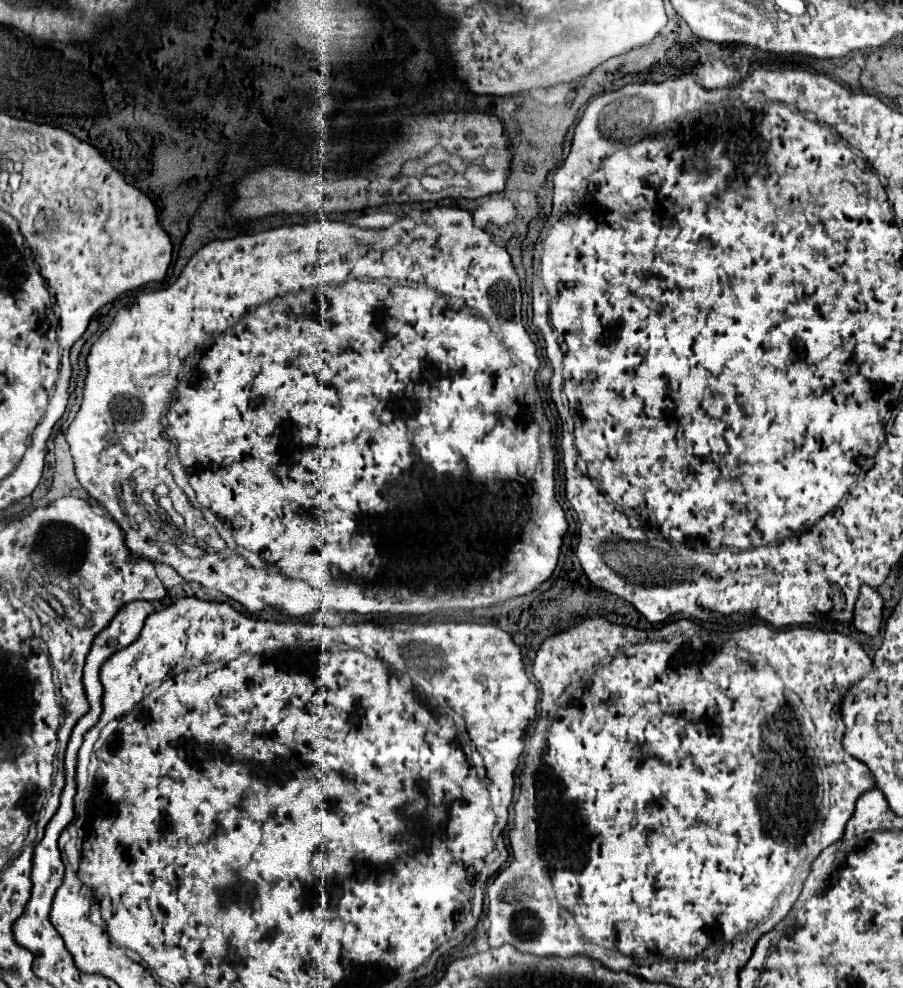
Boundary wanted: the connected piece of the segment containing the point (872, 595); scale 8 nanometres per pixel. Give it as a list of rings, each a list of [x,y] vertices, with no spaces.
[[[863,584],[859,598],[855,602],[853,624],[867,636],[875,636],[879,632],[881,620],[883,620],[883,598],[875,588]]]

